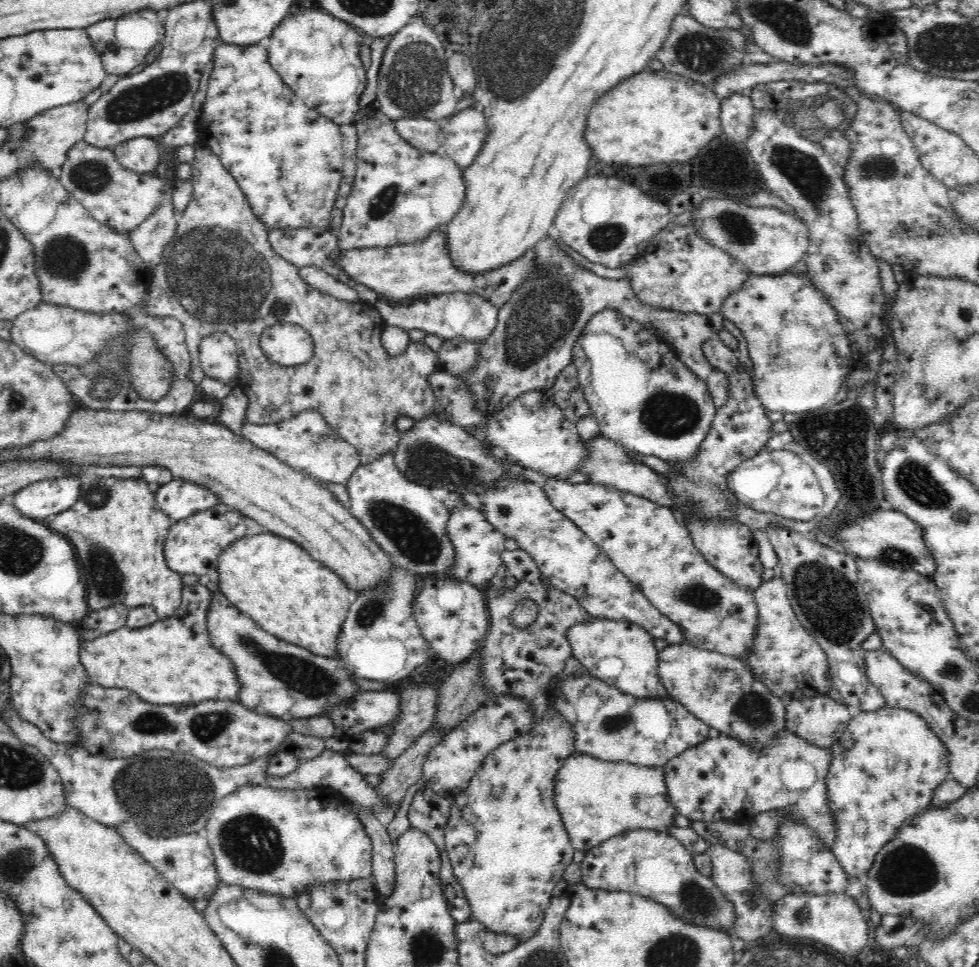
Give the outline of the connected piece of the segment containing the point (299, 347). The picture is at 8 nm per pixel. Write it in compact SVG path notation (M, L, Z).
M286 322L269 326L261 334L259 346L272 364L285 367L303 365L314 354L310 333Z

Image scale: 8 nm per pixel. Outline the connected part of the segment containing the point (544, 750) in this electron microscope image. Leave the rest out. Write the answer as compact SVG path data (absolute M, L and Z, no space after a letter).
M551 707L546 710L546 713L540 722L533 726L527 736L522 738L510 739L508 742L503 742L496 750L493 750L482 762L482 766L474 774L465 792L462 792L458 798L453 798L454 804L450 809L450 816L444 831L445 834L445 849L448 853L451 865L458 879L458 883L462 885L466 899L470 903L472 910L471 918L478 923L482 923L484 927L484 934L509 934L510 936L517 936L520 943L527 942L531 936L524 934L536 934L542 922L544 921L544 914L548 905L550 905L552 891L560 880L563 879L566 867L572 863L574 858L575 848L570 841L570 835L564 829L562 823L562 815L558 811L554 802L554 774L564 766L567 758L572 756L575 752L575 732L570 728L570 725L565 722L565 718L561 716Z

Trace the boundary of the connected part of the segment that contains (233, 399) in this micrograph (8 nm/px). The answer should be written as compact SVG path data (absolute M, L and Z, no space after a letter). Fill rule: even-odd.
M234 386L221 403L218 420L230 431L241 435L241 429L246 424L245 419L249 407L248 395L245 390L240 386Z

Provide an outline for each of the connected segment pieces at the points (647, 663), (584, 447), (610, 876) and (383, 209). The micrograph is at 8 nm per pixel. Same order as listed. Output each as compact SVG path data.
M612 618L591 619L589 622L570 626L570 630L566 630L566 638L570 641L574 658L578 659L591 675L596 672L598 662L608 656L616 656L624 663L620 676L614 682L614 686L622 693L636 698L669 699L668 691L658 675L659 650L654 645L655 637L640 625Z
M541 388L521 394L488 418L482 435L484 442L518 461L525 469L549 478L578 472L587 457L588 444L580 437L576 424L565 418L556 405L551 389Z
M627 830L585 852L580 864L581 879L592 890L640 894L666 906L685 922L729 932L736 922L734 905L722 895L711 877L697 871L693 855L669 831Z
M360 107L352 124L357 128L357 169L352 192L347 198L339 228L339 248L374 249L394 245L412 245L437 228L444 228L460 211L465 201L466 185L458 165L443 154L418 150L396 131L396 125L382 111Z

